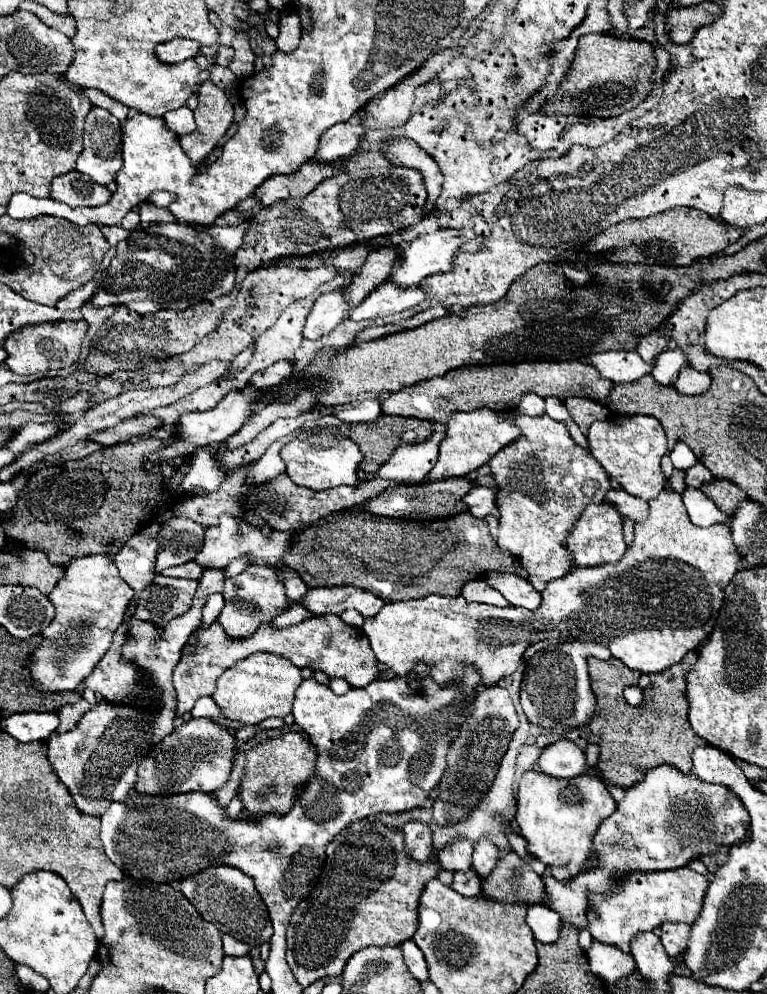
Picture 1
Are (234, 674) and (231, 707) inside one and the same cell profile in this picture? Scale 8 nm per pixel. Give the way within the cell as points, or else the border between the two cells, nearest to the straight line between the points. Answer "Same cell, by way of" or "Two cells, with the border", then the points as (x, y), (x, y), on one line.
Same cell, by way of (239, 690)

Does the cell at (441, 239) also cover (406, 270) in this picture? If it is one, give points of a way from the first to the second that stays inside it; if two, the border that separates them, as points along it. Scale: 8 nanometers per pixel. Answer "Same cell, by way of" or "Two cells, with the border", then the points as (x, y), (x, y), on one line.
Same cell, by way of (424, 258)

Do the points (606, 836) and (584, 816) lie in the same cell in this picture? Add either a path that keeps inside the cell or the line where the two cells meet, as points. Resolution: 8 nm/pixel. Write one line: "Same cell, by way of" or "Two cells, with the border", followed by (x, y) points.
Two cells, with the border (573, 880), (581, 873), (591, 870), (592, 858), (594, 858), (594, 836), (600, 824), (616, 811), (617, 804)

